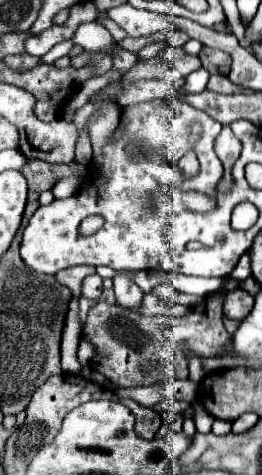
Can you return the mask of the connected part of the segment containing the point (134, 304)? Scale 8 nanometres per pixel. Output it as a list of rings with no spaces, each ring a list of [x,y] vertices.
[[[123,271],[119,277],[115,277],[113,281],[113,291],[115,291],[115,299],[117,305],[125,307],[125,309],[139,309],[141,299],[143,299],[143,291],[131,281],[129,271]]]

